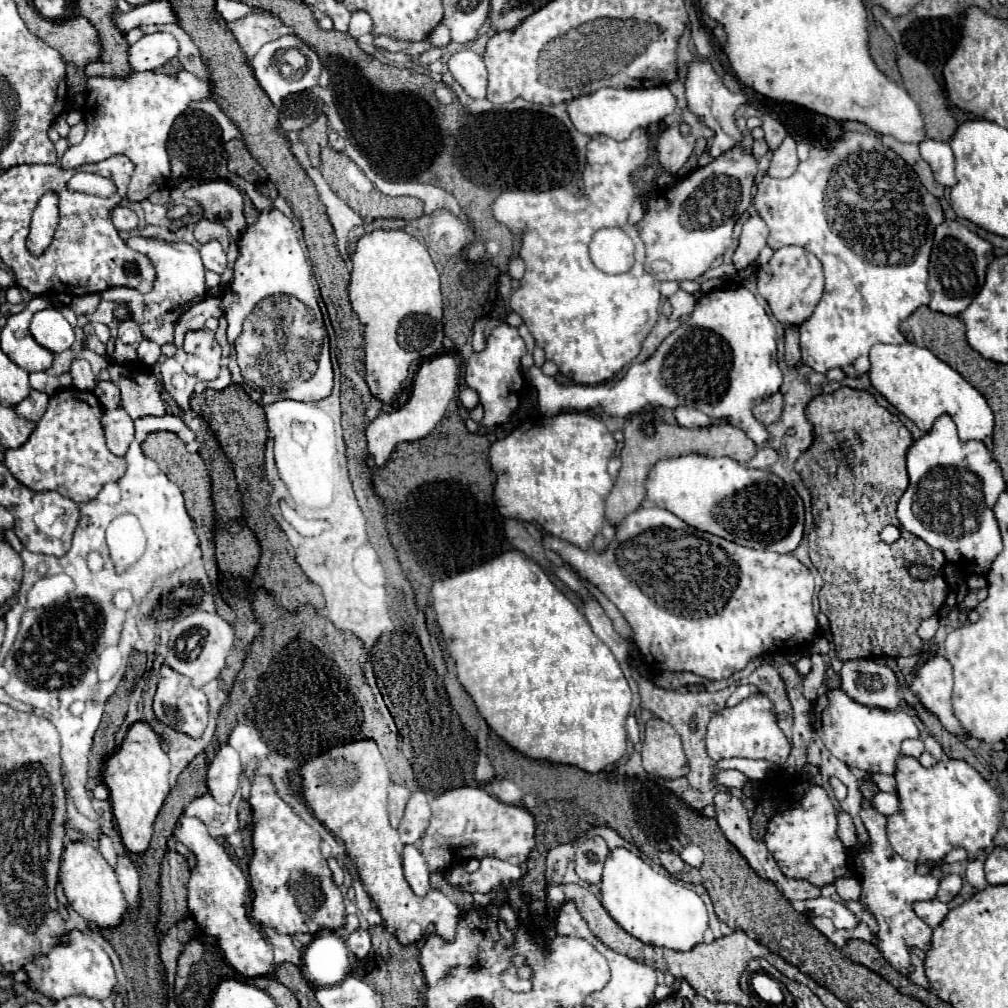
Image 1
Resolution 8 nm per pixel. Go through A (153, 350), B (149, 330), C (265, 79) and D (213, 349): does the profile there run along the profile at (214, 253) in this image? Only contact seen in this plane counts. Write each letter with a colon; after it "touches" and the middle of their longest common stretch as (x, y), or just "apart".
A: apart
B: touches (201, 259)
C: apart
D: apart

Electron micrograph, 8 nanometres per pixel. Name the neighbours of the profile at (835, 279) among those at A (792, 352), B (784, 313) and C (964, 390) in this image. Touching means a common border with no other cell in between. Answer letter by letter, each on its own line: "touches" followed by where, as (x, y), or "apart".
A: touches (799, 345)
B: touches (822, 272)
C: touches (874, 345)

